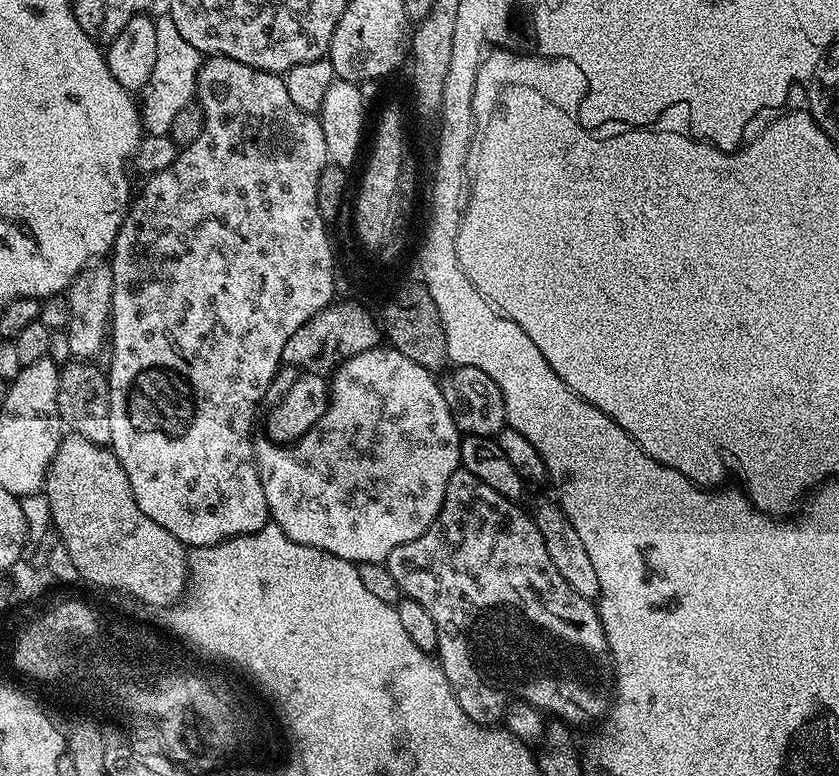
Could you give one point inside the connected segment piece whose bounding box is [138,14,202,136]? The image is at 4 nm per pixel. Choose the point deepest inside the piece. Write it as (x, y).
(172, 86)

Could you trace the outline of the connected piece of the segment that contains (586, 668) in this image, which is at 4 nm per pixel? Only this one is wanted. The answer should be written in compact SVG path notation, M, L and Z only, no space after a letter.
M457 468L454 474L450 474L450 482L446 482L446 494L440 507L440 513L434 518L434 522L414 542L406 542L396 549L390 550L387 558L390 574L394 574L394 582L398 582L401 593L404 596L414 598L414 602L422 602L430 618L434 618L434 626L438 626L438 646L435 655L438 657L440 669L446 674L446 682L450 682L450 690L462 706L462 710L474 722L485 726L492 726L503 717L509 704L517 700L521 704L529 704L539 712L555 718L569 726L576 724L588 724L591 720L599 721L607 717L610 707L610 697L614 692L614 669L610 663L608 639L604 637L602 622L597 605L591 600L582 598L582 594L574 594L570 586L566 586L566 578L558 574L554 562L550 562L550 554L546 554L546 542L542 542L542 534L538 534L538 526L527 511L520 509L521 505L515 500L498 494L498 490L490 490L486 482L478 482L474 474L467 472L465 468Z

